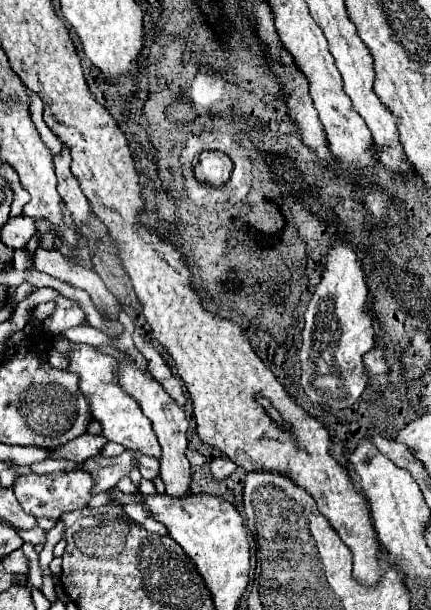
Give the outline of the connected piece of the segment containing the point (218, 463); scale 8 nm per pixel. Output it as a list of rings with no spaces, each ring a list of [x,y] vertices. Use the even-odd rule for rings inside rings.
[[[214,457],[210,461],[210,471],[212,471],[212,477],[216,481],[226,479],[234,469],[236,469],[236,463],[232,463],[228,457]]]

